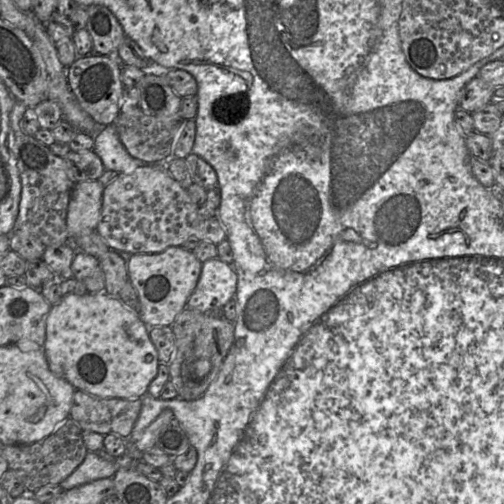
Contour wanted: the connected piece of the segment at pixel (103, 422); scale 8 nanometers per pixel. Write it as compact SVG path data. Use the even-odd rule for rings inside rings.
M76 389L69 418L82 430L130 439L141 406L141 399L101 398Z

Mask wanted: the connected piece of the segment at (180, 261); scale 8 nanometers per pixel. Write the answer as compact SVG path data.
M171 246L159 253L132 254L127 259L129 280L139 298L139 315L148 328L172 325L178 314L187 307L201 269L202 262L193 251L183 246Z

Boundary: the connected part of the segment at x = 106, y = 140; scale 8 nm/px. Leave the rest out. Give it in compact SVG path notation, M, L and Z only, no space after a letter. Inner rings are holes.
M113 124L103 126L94 136L93 151L101 158L105 169L130 173L146 162L133 157L120 141Z

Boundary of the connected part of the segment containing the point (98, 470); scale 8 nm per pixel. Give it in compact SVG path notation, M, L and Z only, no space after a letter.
M88 451L83 462L60 484L66 491L74 487L103 478L113 478L116 471L127 464L128 457L124 454L114 462L106 461L97 452Z

